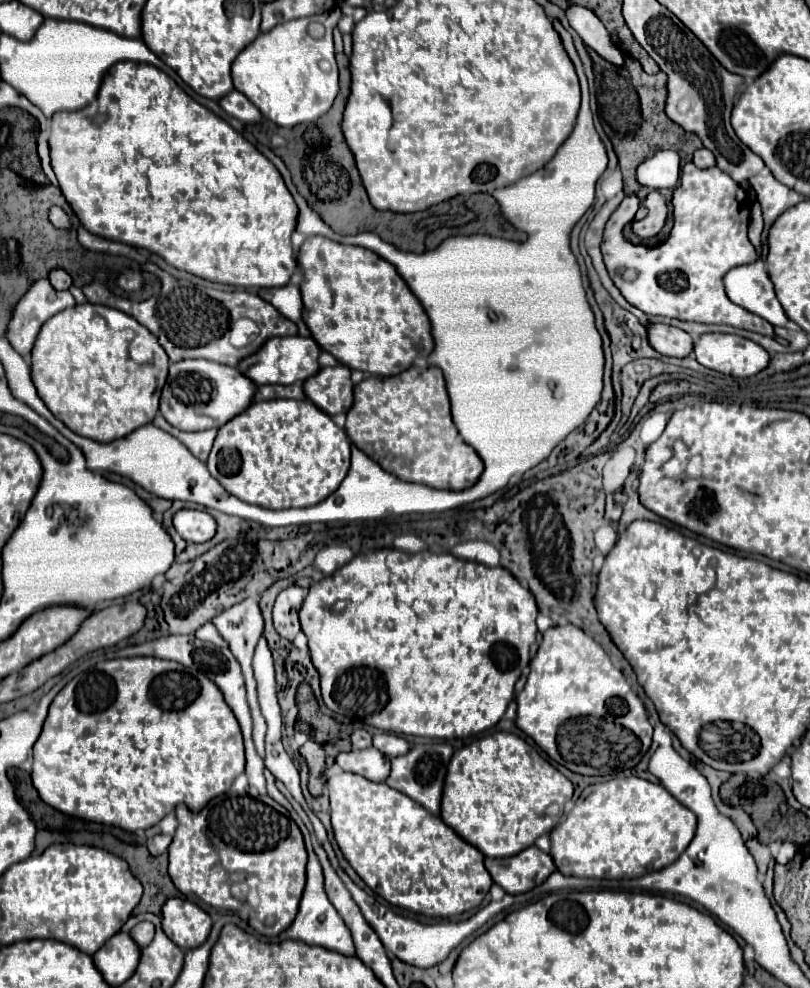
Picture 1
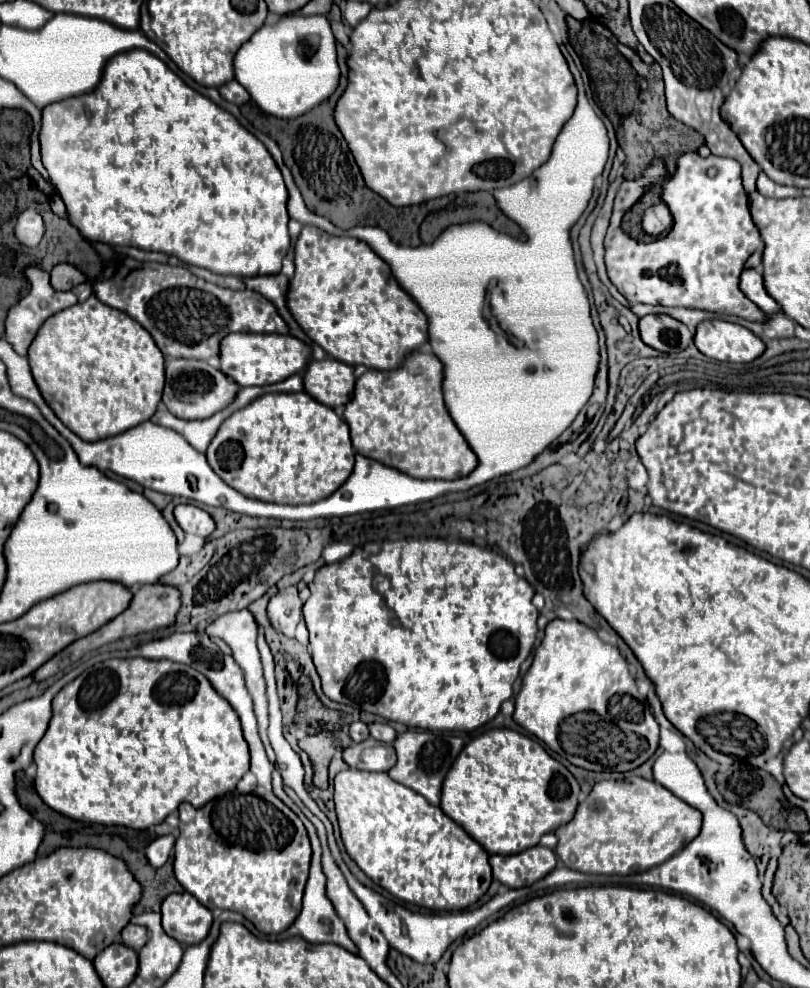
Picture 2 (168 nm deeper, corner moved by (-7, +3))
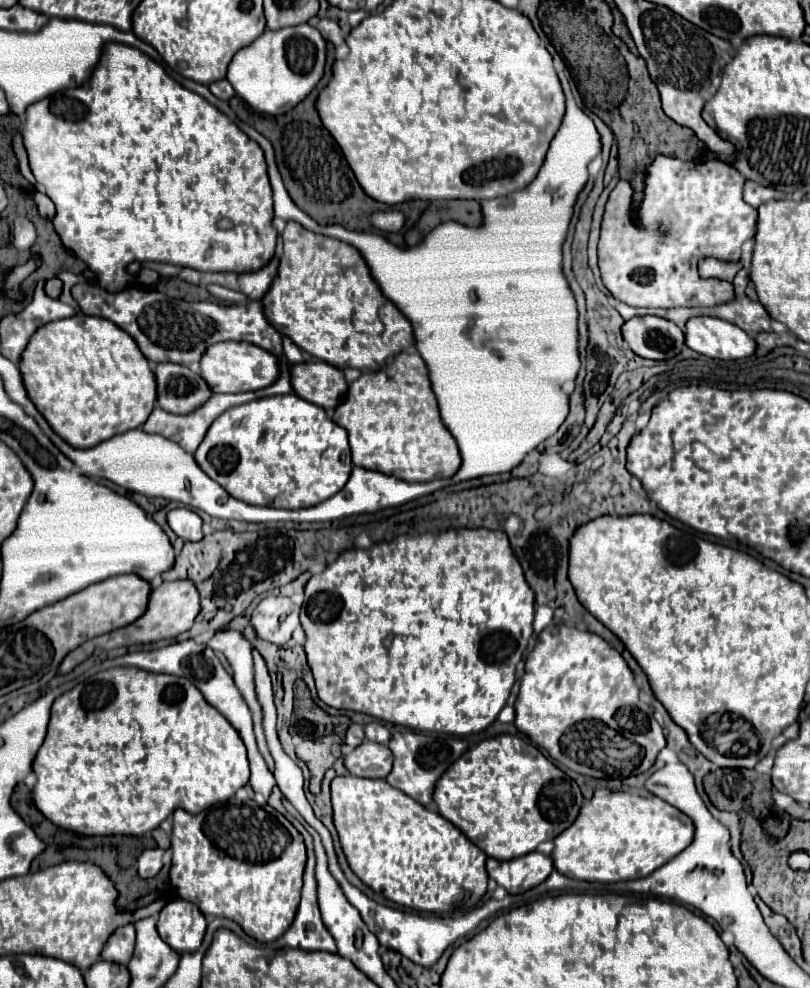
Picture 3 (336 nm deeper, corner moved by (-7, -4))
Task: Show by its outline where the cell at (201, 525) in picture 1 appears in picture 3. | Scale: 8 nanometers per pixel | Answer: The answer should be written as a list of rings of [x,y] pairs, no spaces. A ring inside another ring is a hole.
[[[186,507],[172,509],[172,511],[168,511],[166,519],[168,519],[170,529],[184,541],[200,541],[202,539],[202,519],[194,511],[190,511]]]

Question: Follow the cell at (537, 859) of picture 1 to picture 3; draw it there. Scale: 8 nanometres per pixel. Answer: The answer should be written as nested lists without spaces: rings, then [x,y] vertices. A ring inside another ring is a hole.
[[[532,851],[514,861],[486,861],[488,875],[508,893],[522,893],[540,885],[552,873],[552,859]]]

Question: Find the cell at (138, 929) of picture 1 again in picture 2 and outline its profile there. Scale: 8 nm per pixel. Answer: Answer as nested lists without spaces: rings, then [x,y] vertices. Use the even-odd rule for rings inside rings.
[[[128,924],[128,926],[122,930],[122,934],[120,934],[122,942],[128,944],[130,948],[134,948],[134,950],[142,948],[142,944],[146,944],[148,936],[150,936],[150,932],[148,932],[144,926],[138,926],[138,924]]]

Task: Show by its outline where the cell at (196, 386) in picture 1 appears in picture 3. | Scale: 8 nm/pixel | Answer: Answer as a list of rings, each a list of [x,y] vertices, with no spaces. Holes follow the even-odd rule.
[[[158,363],[154,367],[158,405],[168,413],[186,415],[206,403],[212,395],[206,381],[176,363]]]

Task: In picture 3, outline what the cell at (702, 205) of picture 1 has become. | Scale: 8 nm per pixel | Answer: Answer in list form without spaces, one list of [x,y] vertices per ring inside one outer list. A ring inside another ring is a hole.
[[[658,155],[654,163],[646,169],[644,197],[634,209],[632,185],[624,179],[612,189],[600,229],[598,241],[598,267],[604,287],[614,295],[614,299],[624,301],[632,307],[710,307],[726,303],[734,297],[734,287],[720,279],[702,279],[698,275],[698,261],[704,257],[716,257],[724,261],[738,261],[740,247],[746,239],[756,233],[756,209],[752,209],[742,199],[744,177],[734,171],[734,167],[722,161],[688,163],[668,155]]]

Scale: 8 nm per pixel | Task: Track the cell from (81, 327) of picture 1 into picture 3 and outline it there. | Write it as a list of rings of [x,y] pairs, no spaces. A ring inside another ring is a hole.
[[[84,313],[52,321],[38,329],[22,353],[20,371],[30,401],[42,411],[44,419],[54,427],[54,431],[58,431],[58,435],[62,435],[68,445],[78,449],[94,447],[118,433],[144,425],[156,399],[154,373],[136,347],[134,339],[130,339],[130,335],[126,335],[126,331],[114,323],[102,317],[88,317]]]

